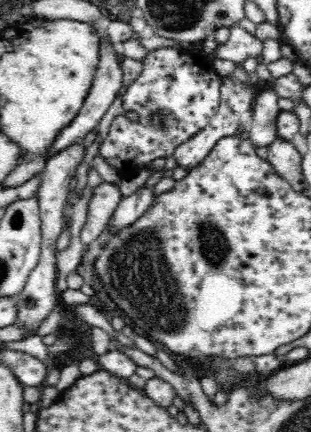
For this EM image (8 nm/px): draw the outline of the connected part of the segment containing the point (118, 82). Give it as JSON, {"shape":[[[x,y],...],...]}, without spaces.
{"shape":[[[109,36],[100,38],[99,62],[89,94],[87,94],[87,98],[85,98],[79,114],[75,116],[75,120],[73,120],[65,130],[62,130],[62,134],[57,138],[57,143],[55,143],[53,150],[51,150],[51,156],[62,151],[71,143],[77,140],[83,140],[90,130],[96,129],[99,122],[101,122],[101,118],[107,114],[107,110],[109,110],[111,104],[115,102],[115,98],[122,93],[121,88],[124,88],[125,82],[123,82],[123,64],[121,63],[121,59],[119,59],[119,49],[120,46],[111,41]]]}

